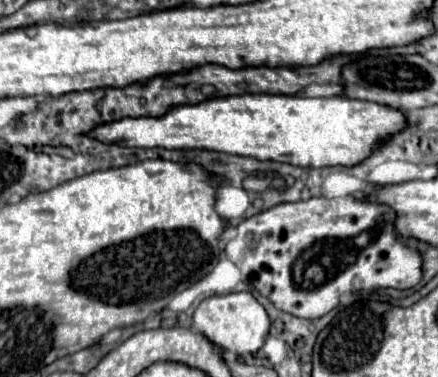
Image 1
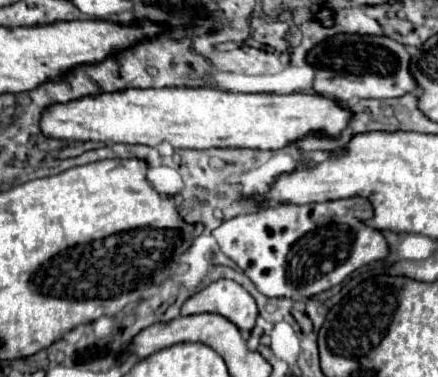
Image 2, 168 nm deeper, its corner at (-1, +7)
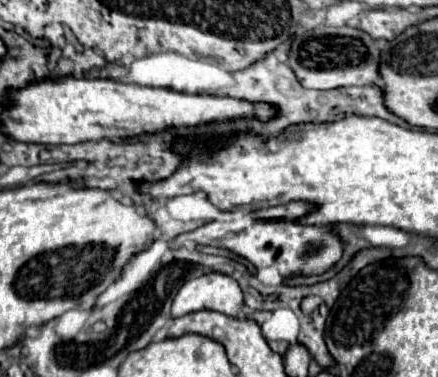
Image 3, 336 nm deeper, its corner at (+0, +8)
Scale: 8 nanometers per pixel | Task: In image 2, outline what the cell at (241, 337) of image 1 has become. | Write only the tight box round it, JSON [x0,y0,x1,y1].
[181,279,257,333]

